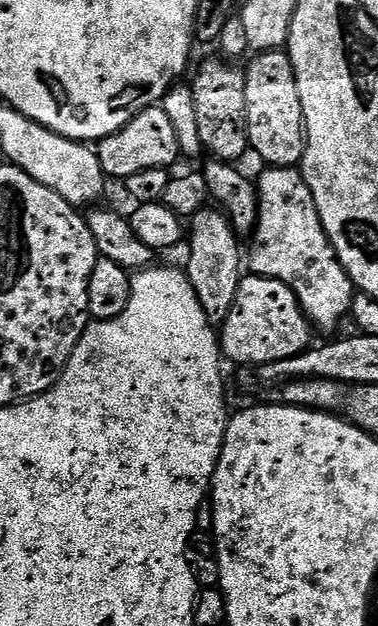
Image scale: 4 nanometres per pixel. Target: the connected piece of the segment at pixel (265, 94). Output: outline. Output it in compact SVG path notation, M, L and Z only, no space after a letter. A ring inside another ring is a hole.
M287 50L261 51L244 71L248 146L270 167L296 167L304 157L304 114Z

